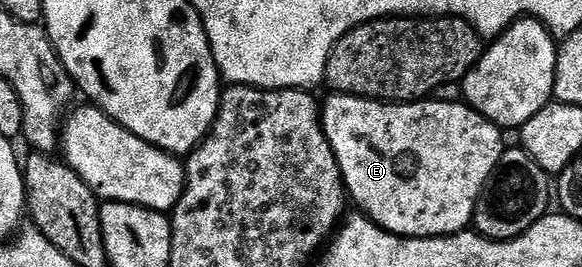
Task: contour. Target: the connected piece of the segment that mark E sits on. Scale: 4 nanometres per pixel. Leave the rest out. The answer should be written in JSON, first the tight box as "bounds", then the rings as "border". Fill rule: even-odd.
{"bounds":[322,95,506,237],"border":[[[332,95],[332,98],[328,102],[323,102],[322,105],[322,124],[324,127],[324,135],[327,137],[328,141],[332,145],[332,153],[336,156],[336,164],[341,167],[347,167],[346,169],[346,189],[350,194],[351,200],[352,197],[361,205],[363,212],[366,214],[368,220],[373,221],[375,225],[379,225],[381,229],[386,230],[388,233],[396,233],[399,237],[447,237],[450,233],[462,233],[469,228],[468,225],[472,221],[472,212],[476,209],[476,200],[480,197],[480,192],[484,189],[484,184],[491,182],[493,180],[496,166],[500,163],[500,157],[504,154],[506,148],[506,142],[503,141],[500,136],[502,136],[502,130],[499,125],[493,123],[493,121],[488,121],[481,115],[481,113],[476,112],[471,105],[467,103],[459,103],[460,105],[455,105],[452,101],[432,101],[436,99],[417,99],[411,103],[385,103],[383,101],[369,101],[366,97],[350,97],[347,95]]]}

